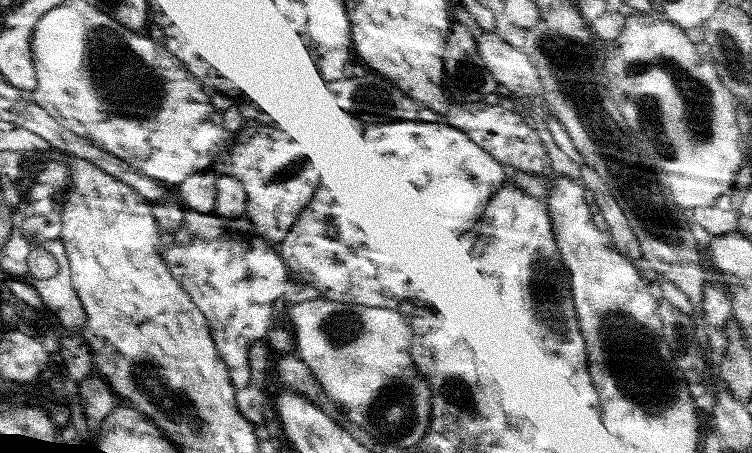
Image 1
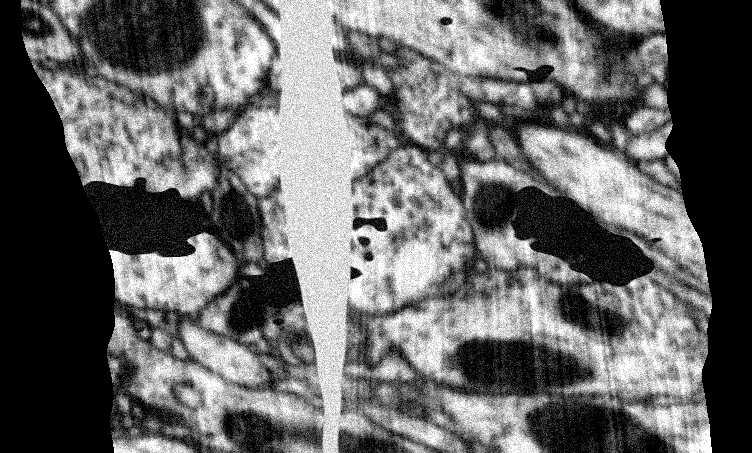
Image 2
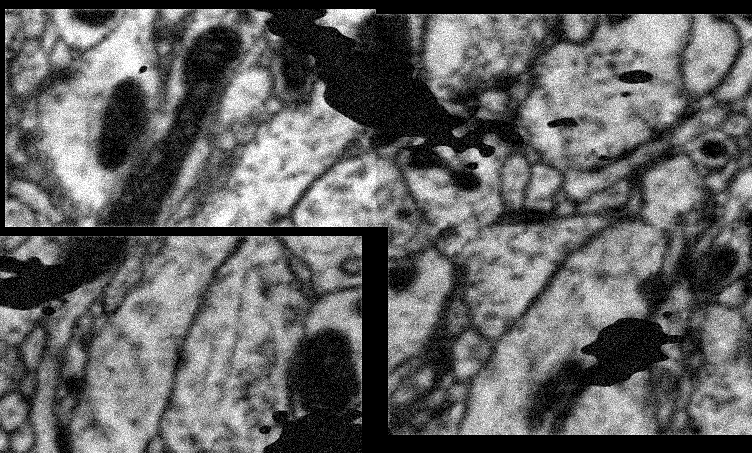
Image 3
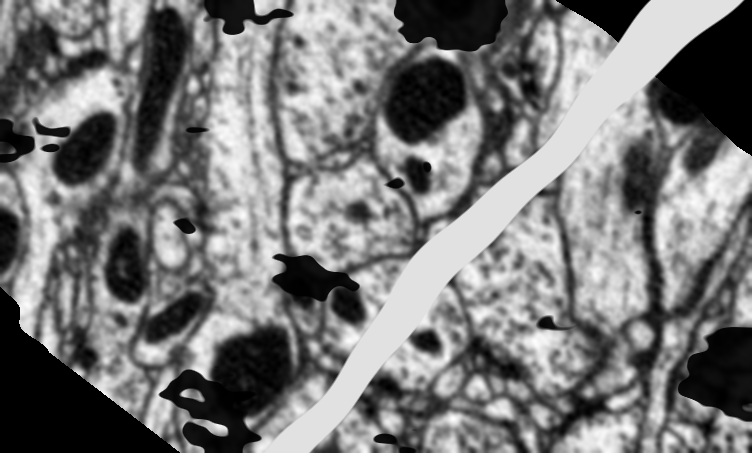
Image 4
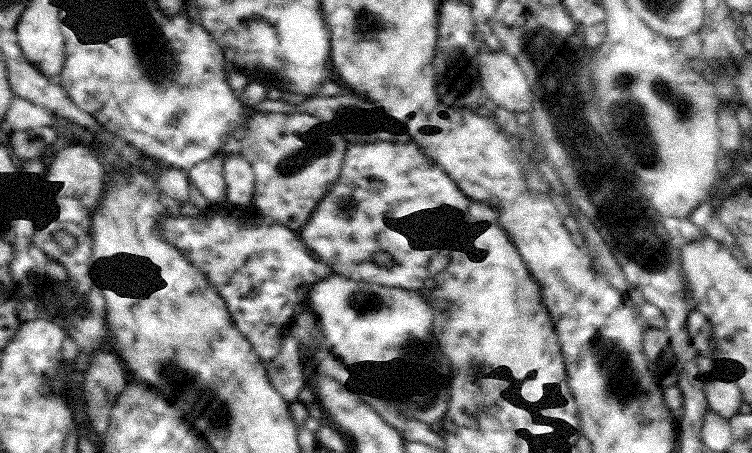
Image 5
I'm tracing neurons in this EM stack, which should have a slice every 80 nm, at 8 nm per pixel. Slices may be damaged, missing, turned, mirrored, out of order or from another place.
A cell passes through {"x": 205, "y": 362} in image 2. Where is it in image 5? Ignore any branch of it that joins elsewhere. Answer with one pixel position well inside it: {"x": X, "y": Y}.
{"x": 503, "y": 80}

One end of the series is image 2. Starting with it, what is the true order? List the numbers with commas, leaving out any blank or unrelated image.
2, 1, 5, 3, 4

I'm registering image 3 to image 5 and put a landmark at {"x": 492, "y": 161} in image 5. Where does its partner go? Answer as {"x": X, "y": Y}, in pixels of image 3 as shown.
{"x": 264, "y": 170}

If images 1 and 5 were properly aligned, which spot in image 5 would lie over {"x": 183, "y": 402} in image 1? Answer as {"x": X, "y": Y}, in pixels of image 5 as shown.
{"x": 203, "y": 386}

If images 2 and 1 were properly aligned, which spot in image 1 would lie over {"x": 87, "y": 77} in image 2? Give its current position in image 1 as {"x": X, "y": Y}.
{"x": 156, "y": 22}

